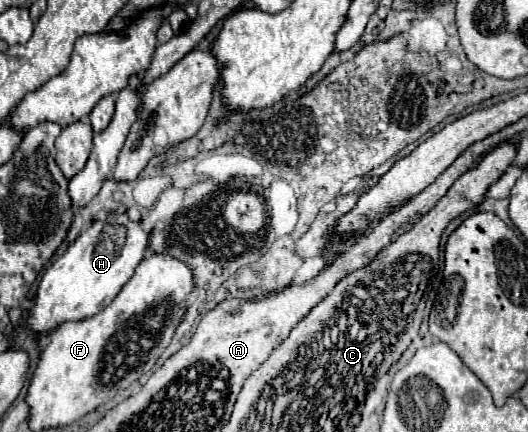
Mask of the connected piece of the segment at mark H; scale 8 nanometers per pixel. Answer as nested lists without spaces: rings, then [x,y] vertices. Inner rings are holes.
[[[112,213],[106,221],[94,221],[92,227],[80,233],[68,251],[42,275],[28,325],[42,335],[64,321],[86,319],[108,307],[144,259],[148,237],[150,235],[142,229],[142,223],[130,221],[126,215]]]

